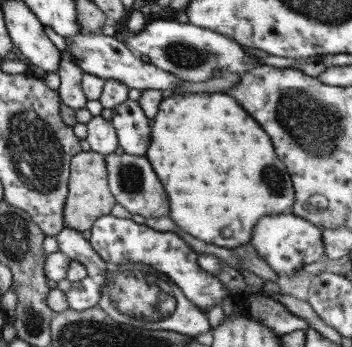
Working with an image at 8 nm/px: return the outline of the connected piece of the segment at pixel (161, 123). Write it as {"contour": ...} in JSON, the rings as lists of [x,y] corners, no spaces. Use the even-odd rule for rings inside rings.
{"contour":[[[226,92],[187,93],[164,98],[151,127],[146,157],[168,193],[170,219],[181,230],[205,243],[234,249],[250,241],[252,229],[262,215],[289,214],[293,209],[292,181],[284,163],[274,153],[270,137]]]}

